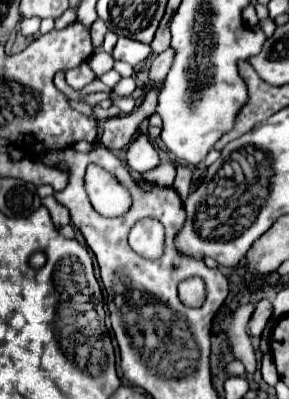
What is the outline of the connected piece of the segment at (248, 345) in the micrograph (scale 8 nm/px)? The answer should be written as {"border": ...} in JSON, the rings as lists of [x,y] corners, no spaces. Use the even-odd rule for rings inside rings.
{"border":[[[244,304],[244,306],[238,306],[234,312],[214,320],[214,332],[226,334],[230,352],[234,354],[236,360],[240,360],[244,364],[248,374],[256,372],[256,366],[258,366],[256,354],[254,354],[254,348],[252,348],[252,342],[248,336],[248,328],[246,328],[252,312],[254,312],[254,306]]]}

